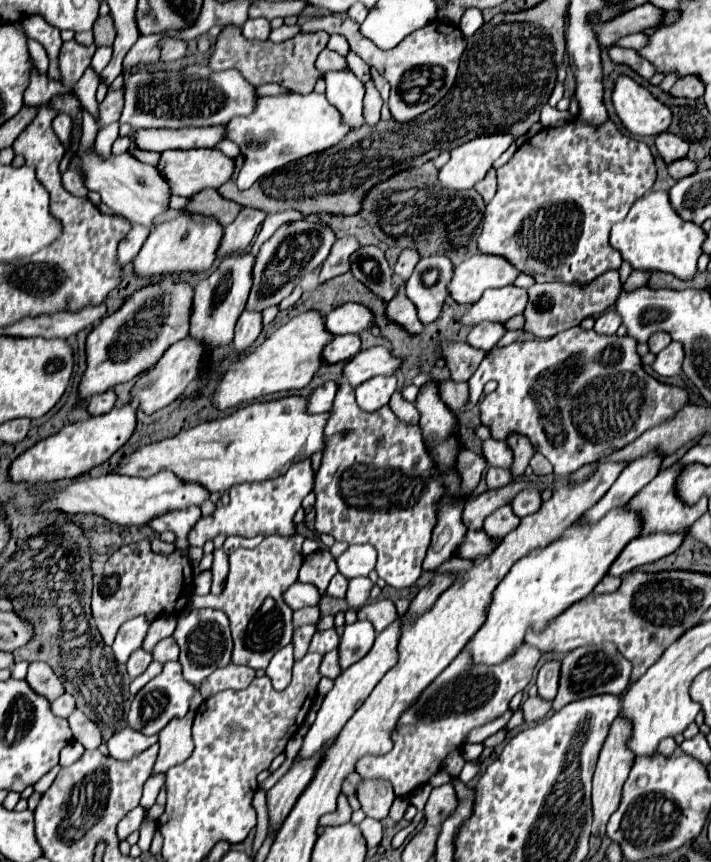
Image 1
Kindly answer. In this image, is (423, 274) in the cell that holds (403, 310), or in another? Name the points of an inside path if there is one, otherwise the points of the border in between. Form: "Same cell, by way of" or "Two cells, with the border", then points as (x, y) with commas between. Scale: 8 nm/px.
Two cells, with the border (405, 285), (406, 296), (408, 296), (408, 298), (411, 300), (411, 303), (414, 303), (419, 323), (422, 323), (425, 327)

